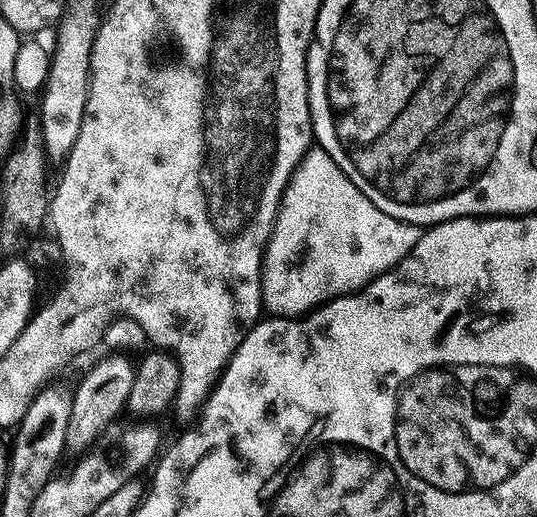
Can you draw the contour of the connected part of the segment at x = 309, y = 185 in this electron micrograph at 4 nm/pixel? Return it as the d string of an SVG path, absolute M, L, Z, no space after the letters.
M310 149L285 186L281 206L277 208L277 219L273 222L273 232L265 246L265 258L259 267L264 310L273 317L301 317L341 295L352 295L406 259L422 234L422 228L415 224L399 221L371 205L371 201L359 193L347 173L343 173L343 169L339 169L325 151Z

